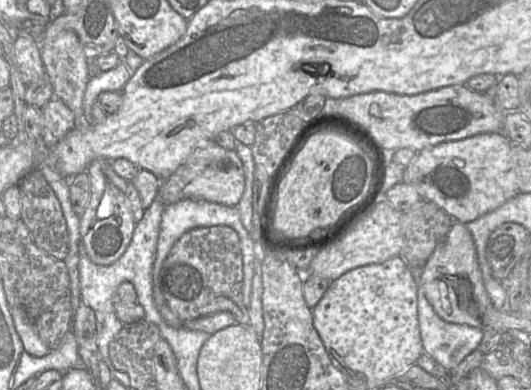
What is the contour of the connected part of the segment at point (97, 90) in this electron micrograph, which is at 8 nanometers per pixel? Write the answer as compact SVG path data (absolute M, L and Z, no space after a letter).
M121 60L115 68L99 72L95 77L91 77L87 83L83 99L84 122L93 123L92 106L97 102L97 97L101 92L122 92L131 76L132 73L124 61Z

